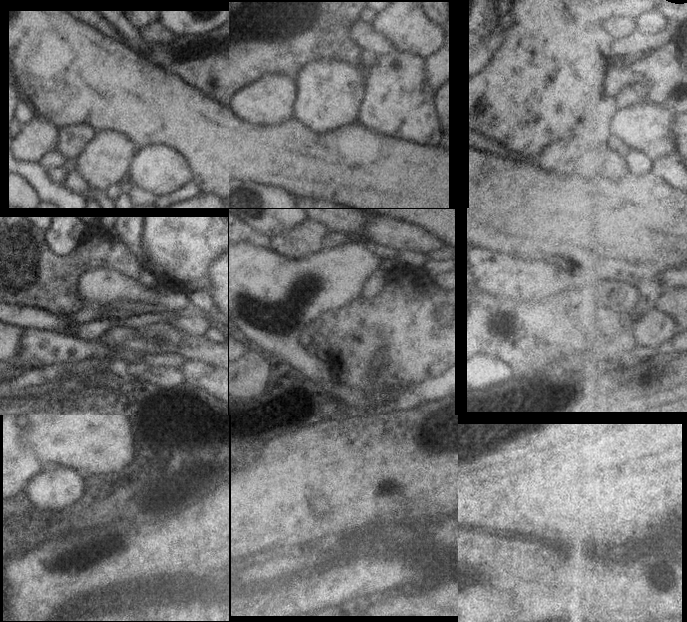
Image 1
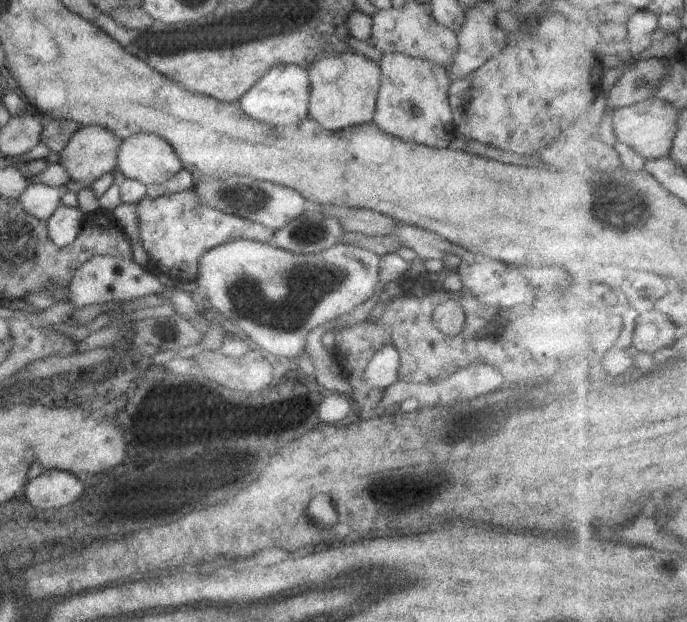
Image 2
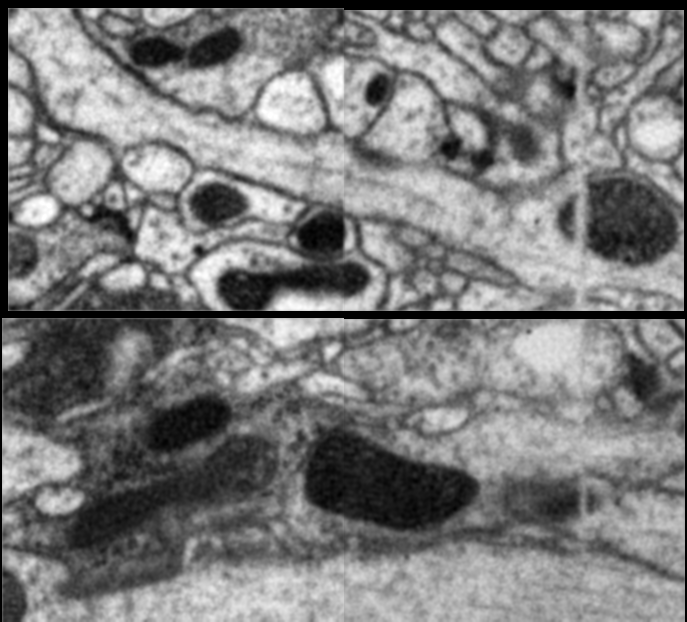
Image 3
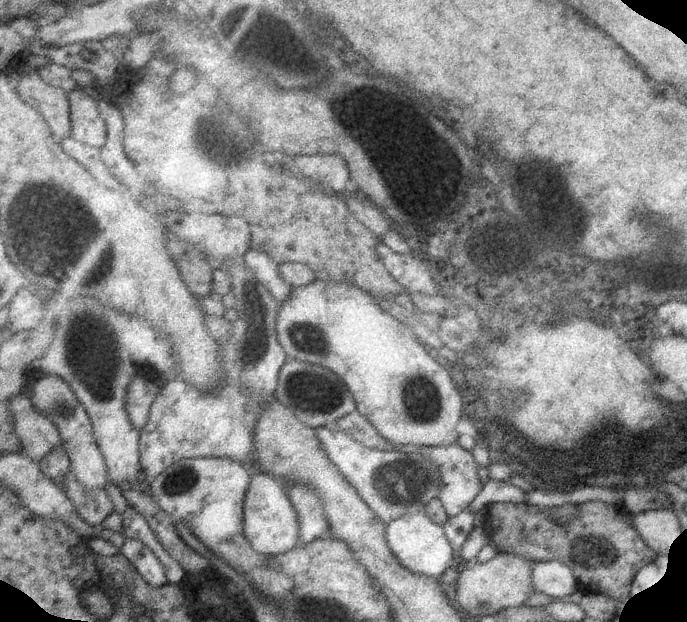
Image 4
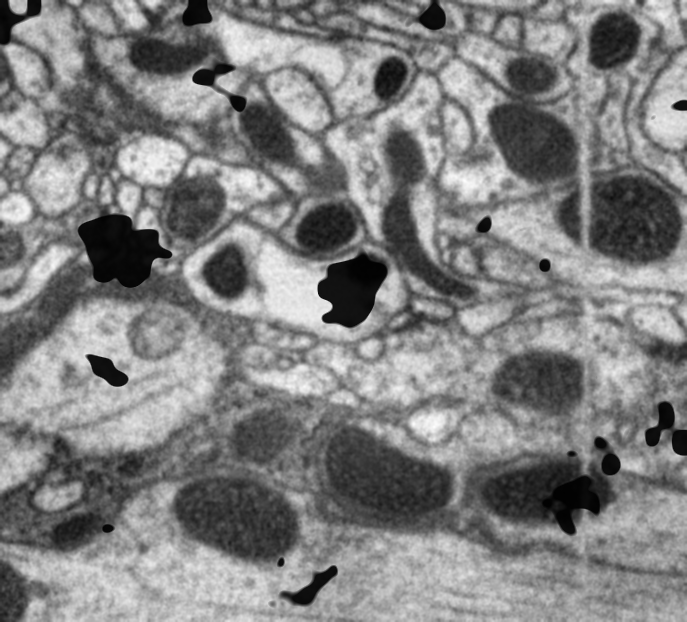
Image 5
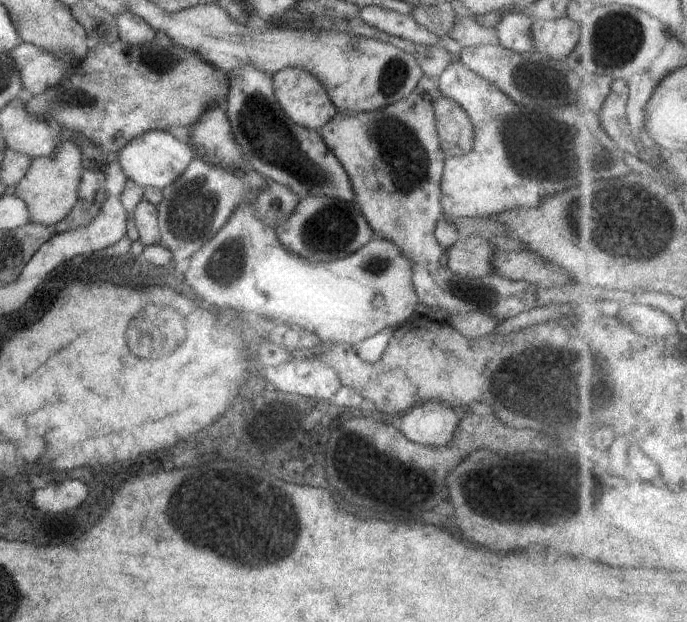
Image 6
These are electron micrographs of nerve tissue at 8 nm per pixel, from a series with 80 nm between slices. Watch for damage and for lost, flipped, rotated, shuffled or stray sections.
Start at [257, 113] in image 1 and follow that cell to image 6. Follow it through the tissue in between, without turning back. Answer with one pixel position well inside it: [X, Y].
[304, 100]

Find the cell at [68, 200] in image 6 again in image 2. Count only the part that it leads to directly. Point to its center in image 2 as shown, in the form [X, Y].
[92, 152]

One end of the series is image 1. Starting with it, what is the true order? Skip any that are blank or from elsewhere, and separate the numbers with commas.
1, 2, 3, 4, 5, 6

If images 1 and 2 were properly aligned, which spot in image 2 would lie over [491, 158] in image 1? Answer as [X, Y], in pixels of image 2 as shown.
[481, 158]

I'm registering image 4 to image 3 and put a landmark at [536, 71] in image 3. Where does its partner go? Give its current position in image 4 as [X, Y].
[42, 409]

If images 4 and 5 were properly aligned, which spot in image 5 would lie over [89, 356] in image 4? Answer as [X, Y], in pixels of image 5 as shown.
[530, 132]

